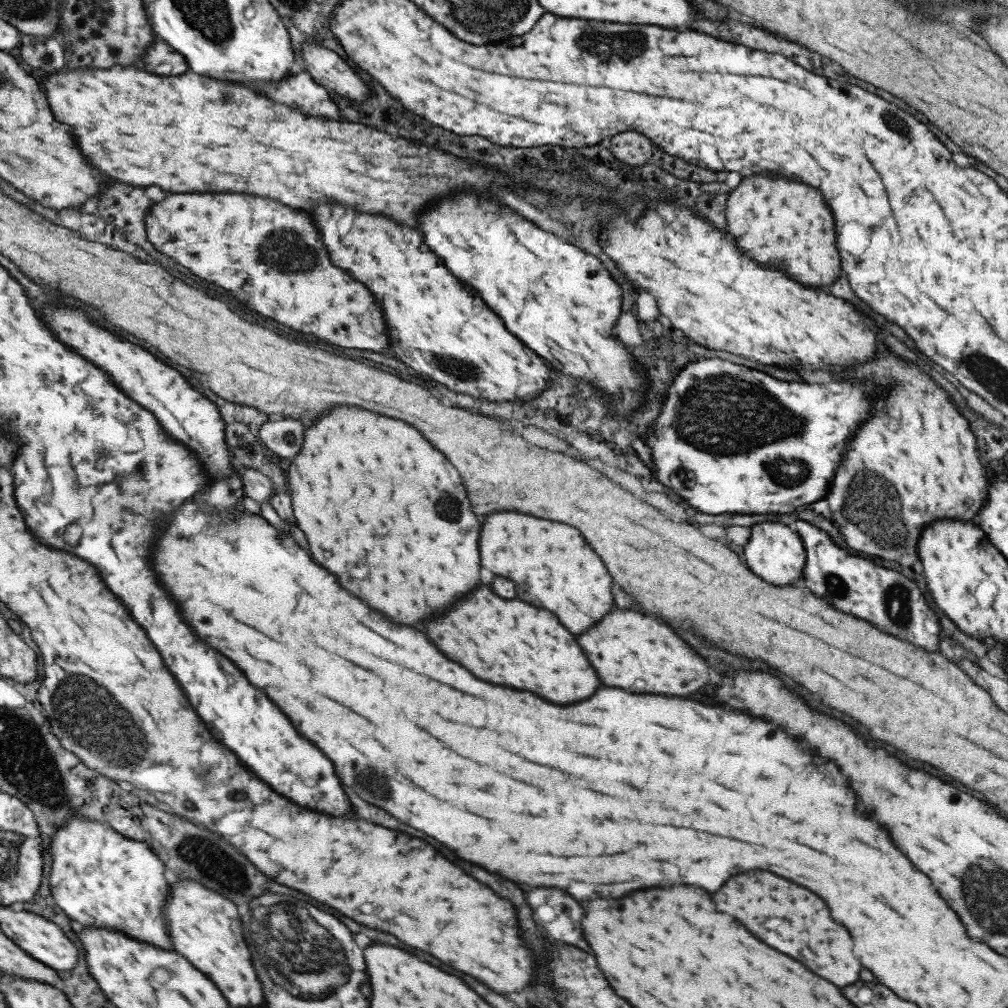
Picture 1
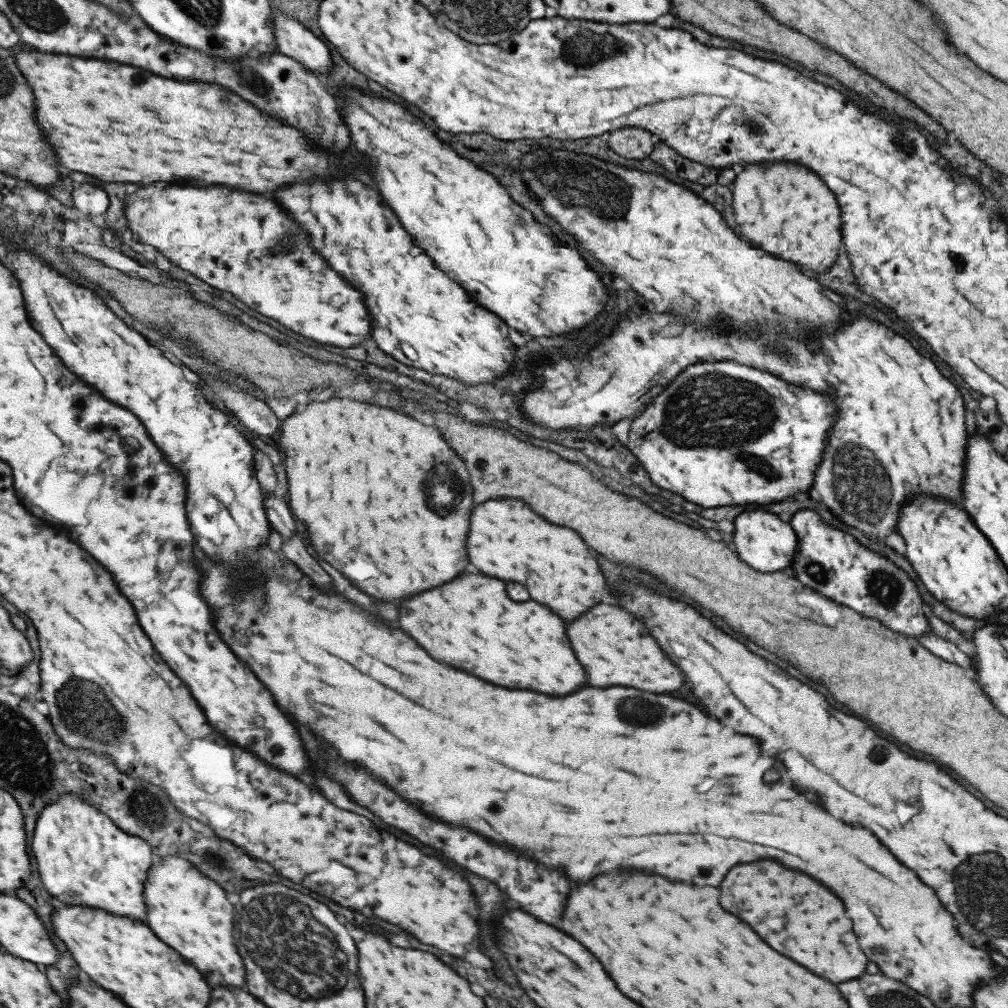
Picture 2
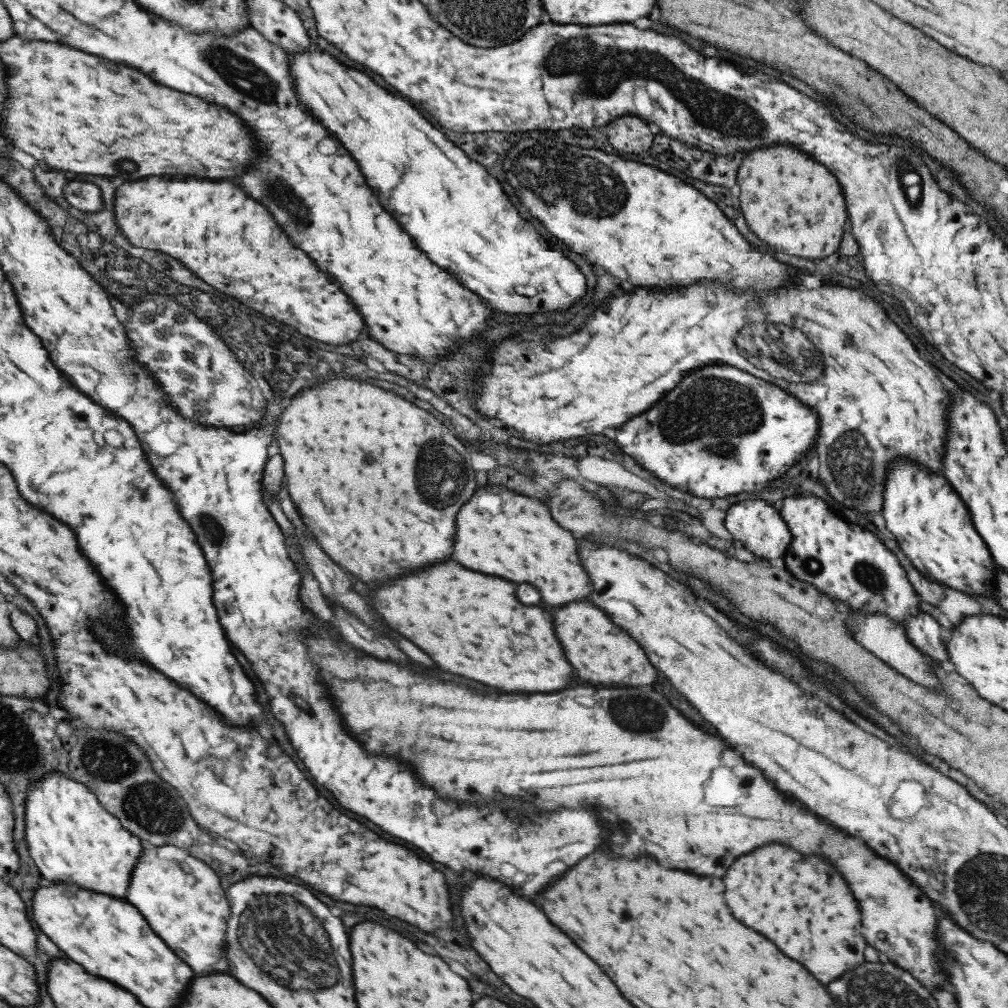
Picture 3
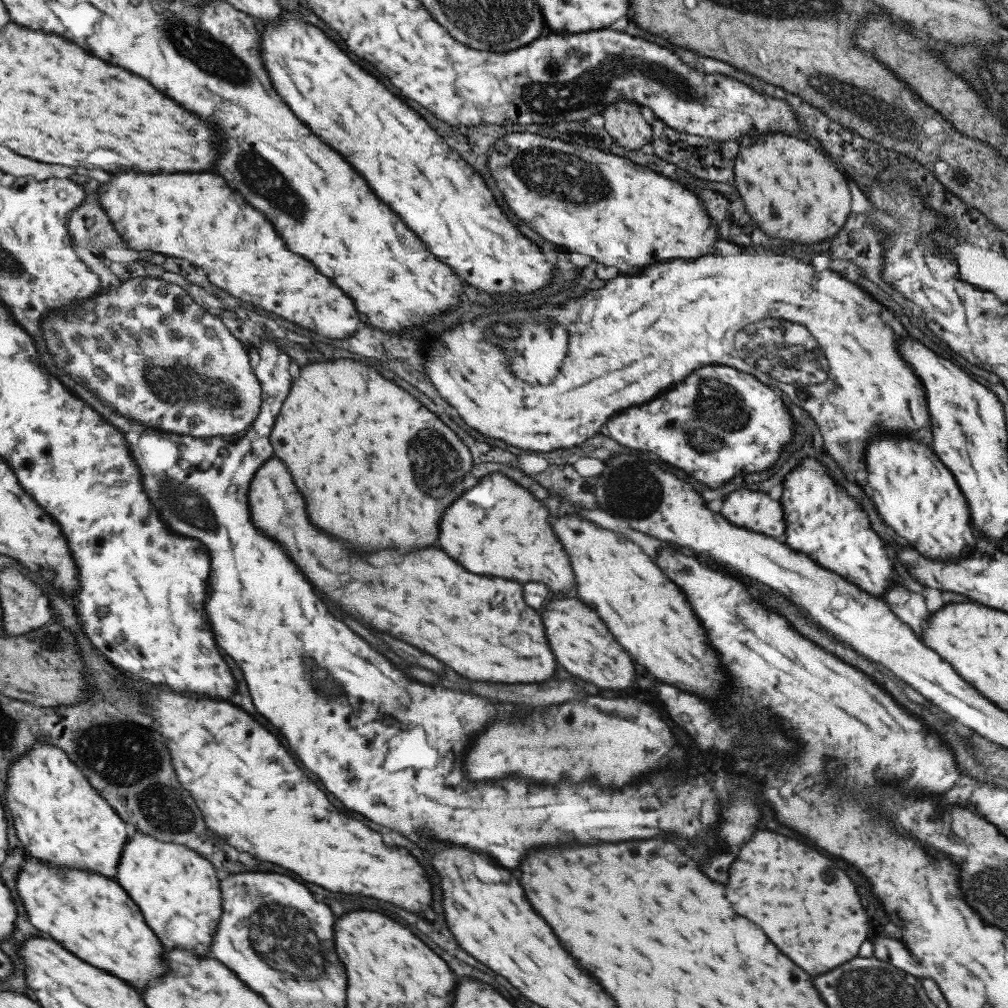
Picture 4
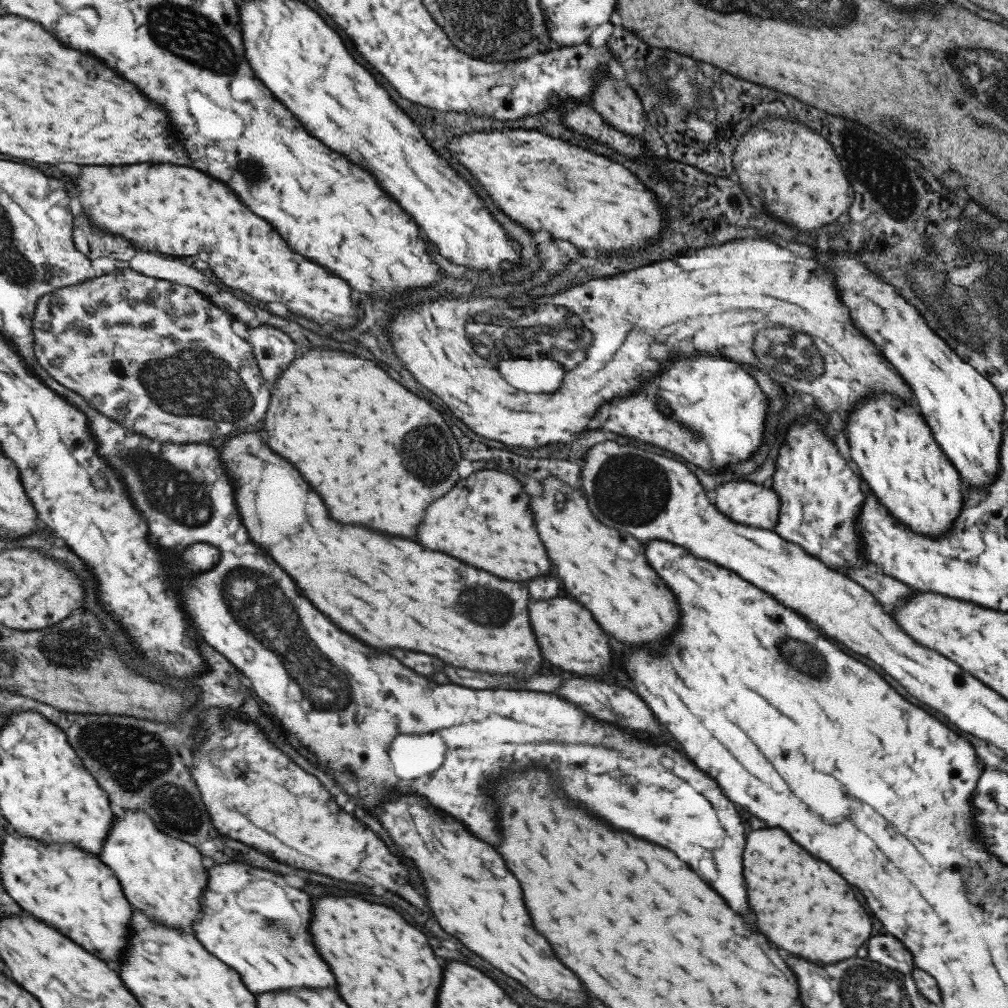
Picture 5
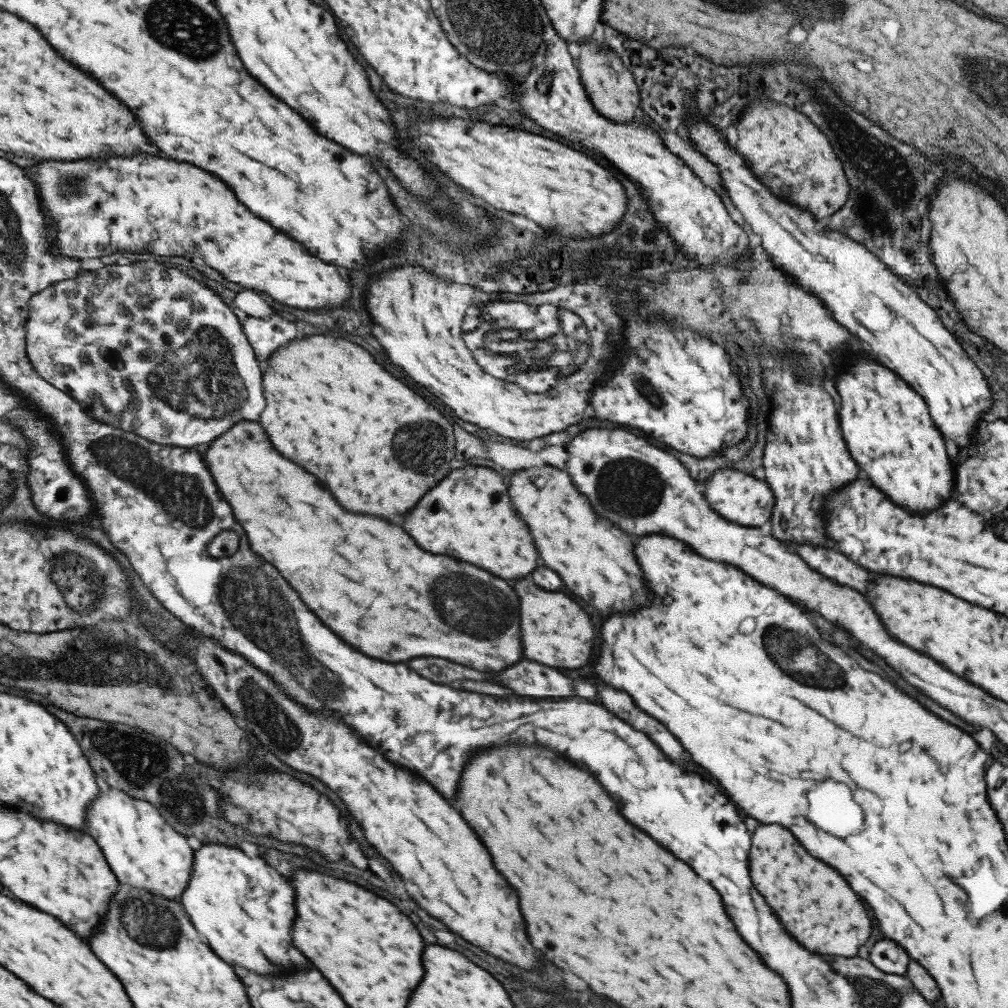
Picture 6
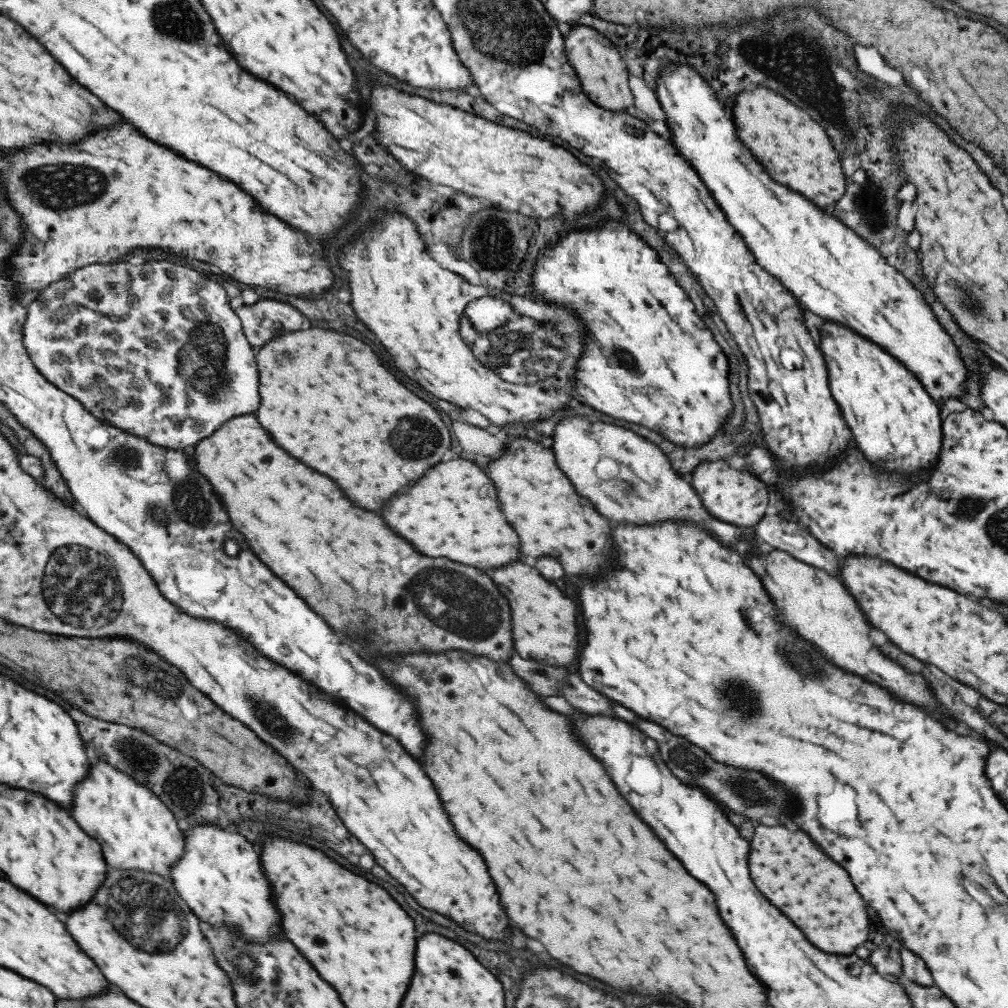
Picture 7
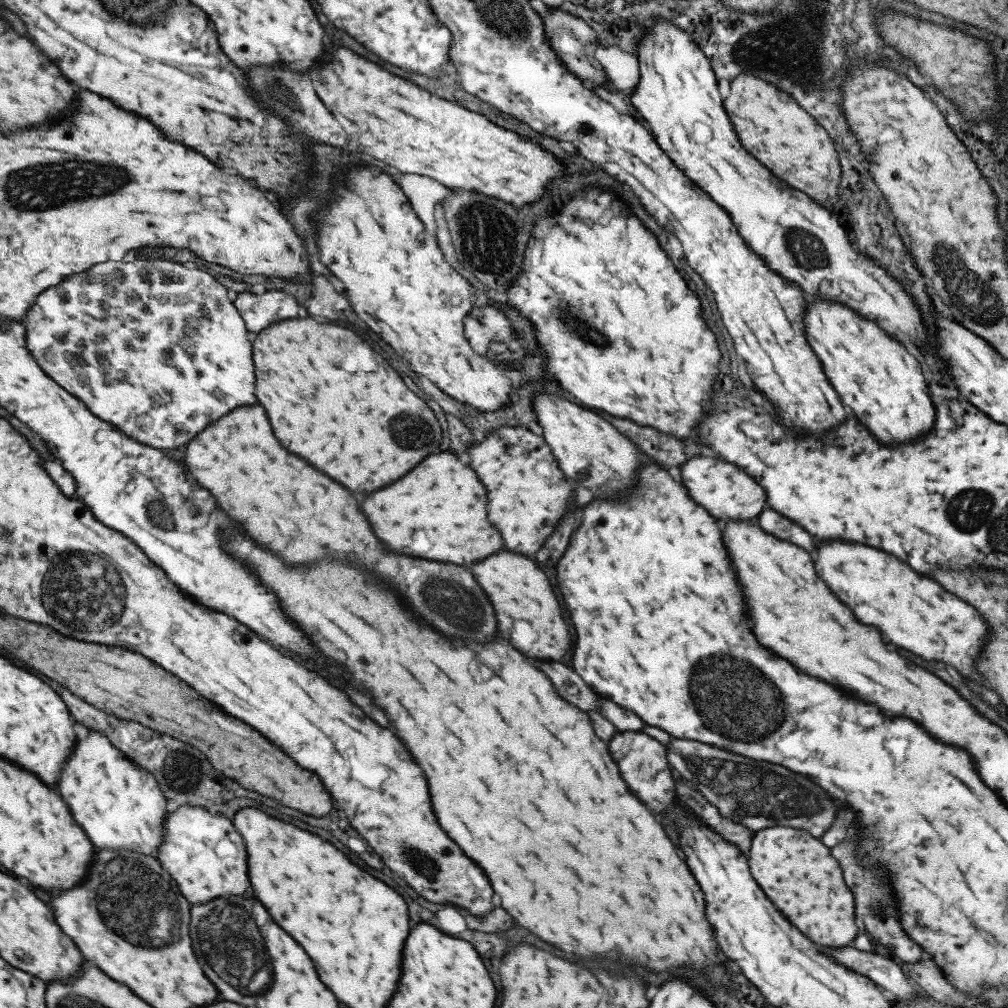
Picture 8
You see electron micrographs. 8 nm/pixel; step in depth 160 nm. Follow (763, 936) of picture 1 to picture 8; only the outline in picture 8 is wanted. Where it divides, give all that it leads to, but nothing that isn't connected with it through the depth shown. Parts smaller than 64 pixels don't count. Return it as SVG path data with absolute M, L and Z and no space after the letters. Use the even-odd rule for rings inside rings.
M765 828L765 830L753 832L747 858L749 858L749 860L747 860L747 864L749 864L748 871L751 873L753 880L755 880L755 882L759 884L759 888L765 892L765 896L773 902L773 906L775 906L801 934L805 934L811 942L821 944L821 946L840 948L841 946L847 946L849 942L851 942L849 945L852 946L853 939L857 936L857 928L855 928L855 922L853 922L853 898L851 898L849 888L843 884L843 880L841 880L841 870L839 870L837 862L829 856L829 848L827 848L827 846L823 846L819 840L815 840L813 836L809 836L809 834L803 832L803 830L795 830L795 828Z

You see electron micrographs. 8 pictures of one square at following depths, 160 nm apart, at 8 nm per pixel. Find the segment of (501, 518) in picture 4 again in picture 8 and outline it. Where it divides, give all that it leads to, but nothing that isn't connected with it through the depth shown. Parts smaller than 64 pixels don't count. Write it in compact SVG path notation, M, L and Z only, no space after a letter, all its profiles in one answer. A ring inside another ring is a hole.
M447 452L427 456L403 480L367 496L363 512L371 518L377 536L387 548L413 558L473 564L503 546L499 533L485 514L483 485L471 468Z

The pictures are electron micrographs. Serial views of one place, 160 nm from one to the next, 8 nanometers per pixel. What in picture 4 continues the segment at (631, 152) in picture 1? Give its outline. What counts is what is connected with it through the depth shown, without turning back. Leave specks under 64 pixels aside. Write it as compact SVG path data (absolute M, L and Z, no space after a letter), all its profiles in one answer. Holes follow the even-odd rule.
M619 100L605 106L603 114L607 134L623 148L635 150L652 139L652 130L639 113L639 106L630 100Z

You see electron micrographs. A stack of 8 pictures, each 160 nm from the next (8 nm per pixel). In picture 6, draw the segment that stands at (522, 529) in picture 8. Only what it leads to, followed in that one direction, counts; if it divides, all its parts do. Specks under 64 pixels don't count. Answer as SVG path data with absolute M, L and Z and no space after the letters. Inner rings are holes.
M549 466L515 472L507 486L509 502L527 522L543 566L555 570L575 596L601 614L633 612L651 600L633 558L633 537L595 513L565 472Z

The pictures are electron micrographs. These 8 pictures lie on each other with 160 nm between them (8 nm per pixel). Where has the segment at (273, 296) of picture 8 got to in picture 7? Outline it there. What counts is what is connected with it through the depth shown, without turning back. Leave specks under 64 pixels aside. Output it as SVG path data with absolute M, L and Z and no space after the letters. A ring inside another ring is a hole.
M272 298L264 299L257 305L243 306L235 310L242 317L246 337L254 347L265 346L283 332L301 330L305 322L305 316L300 310Z

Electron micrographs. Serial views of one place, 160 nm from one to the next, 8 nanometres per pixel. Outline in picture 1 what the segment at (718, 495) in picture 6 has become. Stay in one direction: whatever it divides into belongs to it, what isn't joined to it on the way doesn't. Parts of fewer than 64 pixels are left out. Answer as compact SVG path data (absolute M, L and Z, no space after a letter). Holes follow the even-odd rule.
M755 522L751 528L749 542L743 547L743 555L751 572L772 585L792 584L801 580L805 562L805 551L800 536L787 525L779 522Z

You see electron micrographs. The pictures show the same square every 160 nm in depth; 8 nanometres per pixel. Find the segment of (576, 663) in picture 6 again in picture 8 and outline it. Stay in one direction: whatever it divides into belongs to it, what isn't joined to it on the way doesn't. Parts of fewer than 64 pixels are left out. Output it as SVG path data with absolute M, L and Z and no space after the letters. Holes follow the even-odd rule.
M495 552L487 560L474 564L471 572L493 604L499 636L509 640L515 650L549 661L557 661L567 652L569 628L561 606L549 580L531 560L511 552Z

